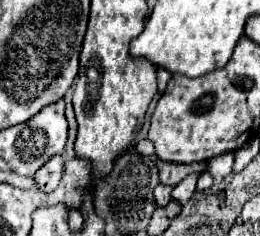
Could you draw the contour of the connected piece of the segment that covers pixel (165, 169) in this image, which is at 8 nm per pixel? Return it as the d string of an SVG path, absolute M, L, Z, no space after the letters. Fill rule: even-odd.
M158 160L156 166L158 166L158 172L160 172L160 182L172 186L172 184L178 184L186 174L202 172L206 162L204 164L172 164L172 162Z

